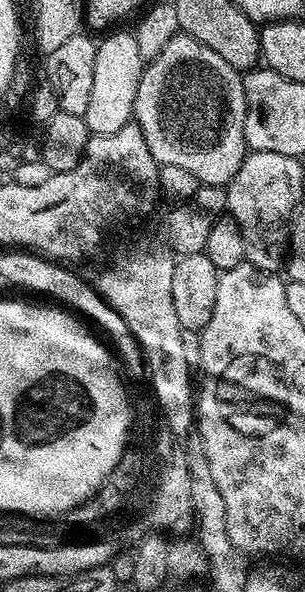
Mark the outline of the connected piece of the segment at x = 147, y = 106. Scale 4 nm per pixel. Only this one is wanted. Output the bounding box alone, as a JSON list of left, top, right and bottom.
[133,32,248,185]

